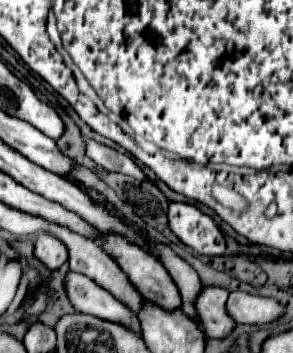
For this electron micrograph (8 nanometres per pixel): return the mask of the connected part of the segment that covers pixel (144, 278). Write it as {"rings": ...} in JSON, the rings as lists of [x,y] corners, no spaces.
{"rings":[[[107,236],[107,244],[101,244],[103,252],[111,254],[111,258],[119,264],[119,268],[123,268],[123,272],[127,272],[127,278],[131,278],[131,284],[135,284],[135,288],[139,288],[139,292],[143,292],[143,298],[167,308],[167,310],[175,310],[181,306],[181,296],[179,290],[175,288],[175,282],[171,280],[169,272],[163,268],[163,264],[159,260],[155,260],[155,256],[151,256],[151,252],[143,252],[143,248],[135,248],[135,244],[127,244],[127,240],[119,240],[119,236]]]}

